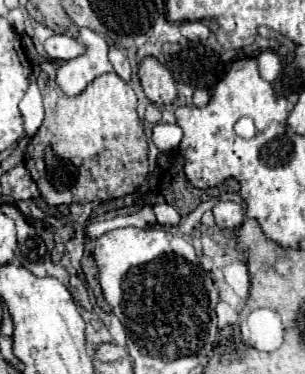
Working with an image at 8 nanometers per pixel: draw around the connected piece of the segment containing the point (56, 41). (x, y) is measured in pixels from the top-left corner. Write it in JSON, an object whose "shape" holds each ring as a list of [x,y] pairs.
{"shape":[[[54,34],[46,40],[44,44],[48,56],[52,60],[70,60],[70,58],[76,58],[84,52],[84,44],[76,38],[68,38],[68,36],[62,36],[62,34]]]}

